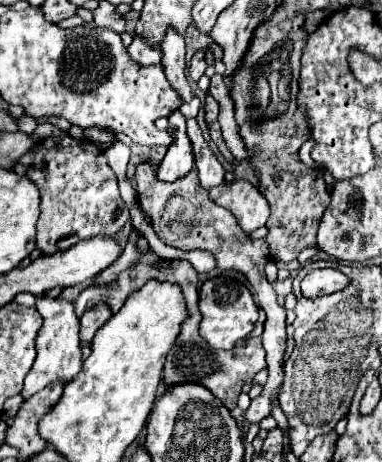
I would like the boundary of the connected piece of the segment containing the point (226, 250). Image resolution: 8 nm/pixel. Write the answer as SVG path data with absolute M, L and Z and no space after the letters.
M142 162L134 170L134 180L136 180L136 190L138 190L138 204L142 210L150 216L152 228L156 236L178 250L208 250L214 254L216 264L220 270L236 270L248 278L252 288L258 294L258 306L266 312L266 322L264 322L264 350L266 350L266 362L268 362L268 382L264 386L264 392L260 398L252 400L244 420L248 424L258 424L262 418L270 414L270 400L276 398L284 370L282 370L282 356L286 350L286 312L276 304L276 292L272 284L268 284L264 276L264 264L268 262L268 250L264 240L252 242L248 234L242 234L242 228L238 226L236 218L230 214L230 210L214 204L208 196L208 192L200 186L198 180L198 170L192 168L184 178L178 178L174 182L162 182L158 180L158 170L150 162Z

